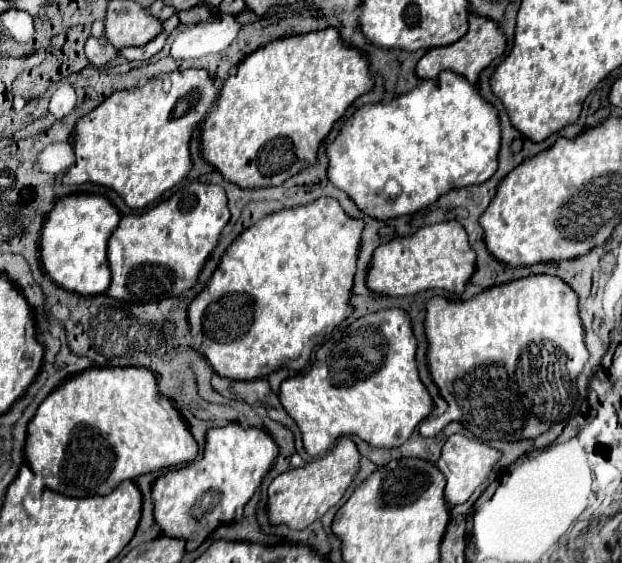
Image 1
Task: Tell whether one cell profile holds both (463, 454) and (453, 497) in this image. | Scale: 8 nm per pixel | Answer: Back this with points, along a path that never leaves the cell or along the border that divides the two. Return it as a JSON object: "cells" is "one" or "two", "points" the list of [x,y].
{"cells":"one","points":[[461,464]]}

